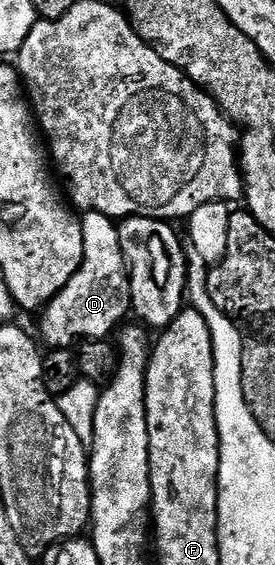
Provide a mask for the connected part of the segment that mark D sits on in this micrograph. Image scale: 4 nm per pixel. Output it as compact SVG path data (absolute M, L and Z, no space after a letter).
M88 212L83 221L83 265L42 309L38 335L48 349L70 349L84 340L105 340L124 323L131 307L131 274L121 250L119 224L105 214Z

